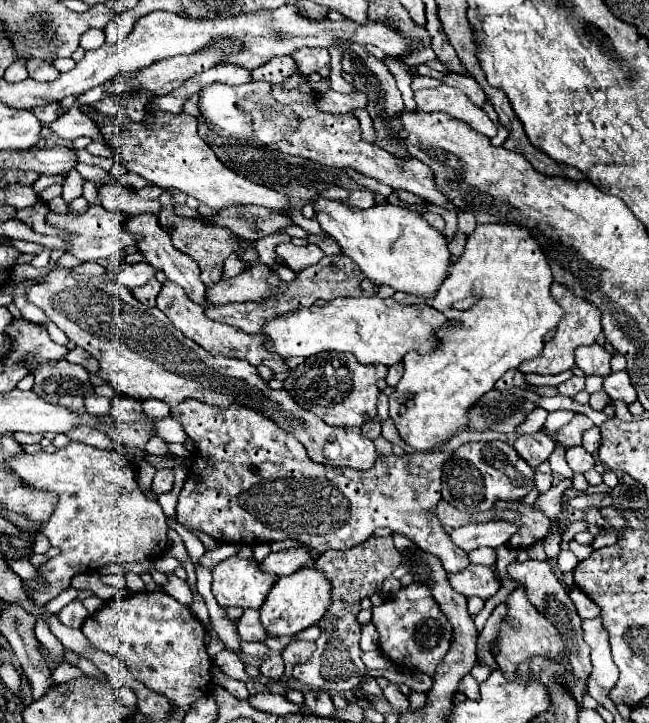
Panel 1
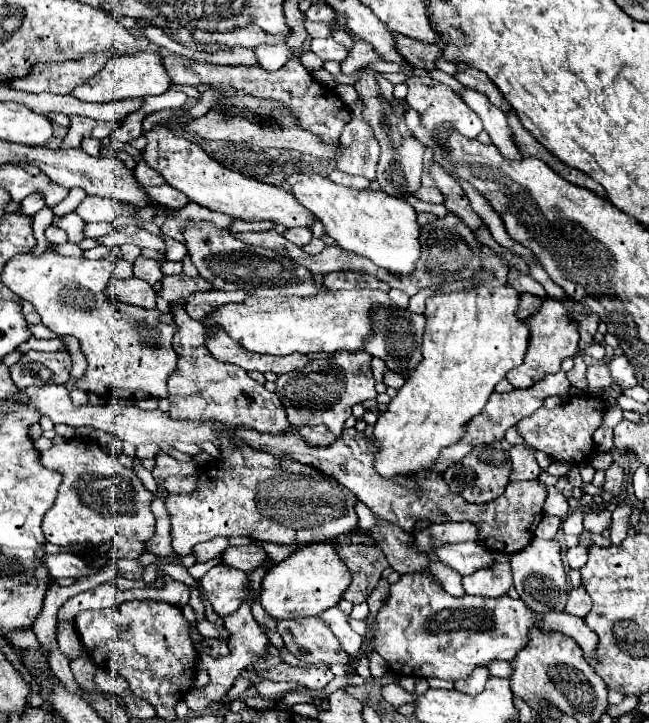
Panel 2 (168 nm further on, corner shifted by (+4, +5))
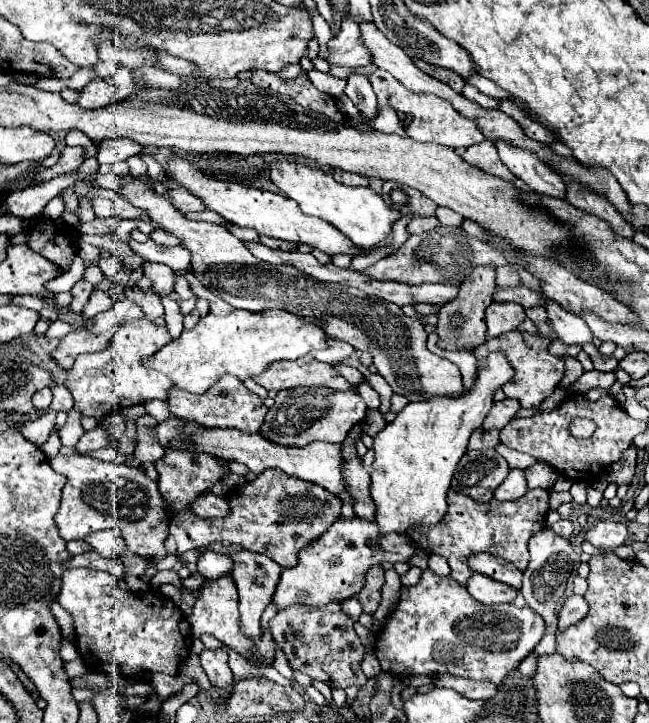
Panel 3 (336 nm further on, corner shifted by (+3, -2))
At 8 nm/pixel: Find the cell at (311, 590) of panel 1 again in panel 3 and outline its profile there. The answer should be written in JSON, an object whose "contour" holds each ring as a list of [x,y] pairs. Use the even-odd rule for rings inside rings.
{"contour":[[[340,517],[338,521],[334,521],[334,525],[330,525],[330,529],[326,529],[318,539],[310,541],[308,547],[300,551],[300,563],[296,567],[282,571],[272,601],[278,605],[278,609],[298,603],[310,607],[322,607],[332,601],[344,601],[362,589],[366,571],[372,565],[384,561],[388,563],[408,561],[414,551],[416,545],[408,537],[400,535],[380,537],[376,523],[370,523],[360,517],[352,519]]]}

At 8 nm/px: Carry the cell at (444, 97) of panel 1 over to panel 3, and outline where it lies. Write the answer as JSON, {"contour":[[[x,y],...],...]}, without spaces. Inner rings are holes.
{"contour":[[[376,69],[374,73],[370,73],[368,79],[370,79],[372,87],[374,87],[374,93],[378,95],[378,109],[392,107],[398,113],[404,113],[404,115],[412,117],[411,122],[405,127],[405,132],[411,139],[418,142],[440,143],[440,145],[456,149],[456,151],[484,141],[476,121],[456,113],[454,107],[448,101],[438,99],[436,95],[410,93],[400,81],[396,81],[388,71],[382,71],[382,69]],[[438,103],[440,103],[440,107],[438,107]]]}

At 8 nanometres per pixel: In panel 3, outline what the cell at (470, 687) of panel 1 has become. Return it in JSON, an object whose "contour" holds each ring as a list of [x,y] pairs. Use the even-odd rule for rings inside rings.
{"contour":[[[442,675],[442,677],[434,677],[432,681],[436,687],[446,687],[446,689],[454,689],[460,695],[468,697],[468,699],[492,699],[498,693],[498,687],[492,685],[490,681],[470,681],[464,677],[454,677],[454,675]]]}

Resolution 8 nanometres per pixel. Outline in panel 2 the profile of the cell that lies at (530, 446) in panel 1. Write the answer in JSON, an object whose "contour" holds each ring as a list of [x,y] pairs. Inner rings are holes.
{"contour":[[[525,442],[515,444],[515,446],[511,446],[509,456],[511,456],[511,462],[513,462],[511,480],[535,480],[541,474],[539,464],[535,460],[533,446],[525,446]]]}

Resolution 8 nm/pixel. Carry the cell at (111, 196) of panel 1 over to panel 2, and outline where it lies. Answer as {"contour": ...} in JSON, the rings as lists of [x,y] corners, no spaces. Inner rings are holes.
{"contour":[[[169,184],[145,188],[145,194],[149,194],[149,198],[153,198],[153,202],[161,202],[161,206],[169,206],[169,210],[179,210],[187,204],[187,196],[181,194],[179,190],[171,188]]]}

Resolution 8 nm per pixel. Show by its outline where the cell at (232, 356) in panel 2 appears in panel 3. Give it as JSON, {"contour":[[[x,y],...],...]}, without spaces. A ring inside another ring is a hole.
{"contour":[[[310,355],[296,361],[276,361],[260,377],[258,385],[266,391],[284,391],[294,387],[330,387],[332,391],[354,389],[332,365],[318,363]]]}

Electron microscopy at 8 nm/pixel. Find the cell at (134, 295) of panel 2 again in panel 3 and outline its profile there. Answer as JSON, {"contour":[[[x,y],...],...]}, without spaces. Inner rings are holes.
{"contour":[[[122,297],[108,311],[102,311],[94,319],[90,319],[90,327],[76,329],[68,333],[64,339],[60,339],[58,349],[52,351],[50,357],[64,371],[70,371],[78,355],[106,349],[114,333],[120,329],[120,325],[124,325],[130,319],[142,319],[142,317],[144,317],[142,309],[134,301]]]}

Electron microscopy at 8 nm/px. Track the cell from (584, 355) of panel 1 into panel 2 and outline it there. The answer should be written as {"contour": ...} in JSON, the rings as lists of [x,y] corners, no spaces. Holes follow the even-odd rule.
{"contour":[[[573,314],[573,318],[577,320],[577,324],[579,324],[579,334],[581,334],[581,340],[579,340],[579,350],[587,350],[591,344],[595,344],[593,334],[597,332],[599,318],[597,318],[595,314],[593,314],[593,316],[581,316],[581,314]]]}

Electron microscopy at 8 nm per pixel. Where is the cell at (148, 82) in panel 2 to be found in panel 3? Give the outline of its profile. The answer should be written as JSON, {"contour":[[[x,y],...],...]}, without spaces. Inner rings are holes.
{"contour":[[[120,69],[120,71],[118,71],[116,75],[112,75],[112,77],[90,81],[90,83],[80,91],[80,101],[78,101],[78,105],[80,105],[82,109],[100,109],[100,107],[106,107],[106,105],[110,105],[110,103],[116,103],[116,101],[122,101],[122,99],[132,97],[132,95],[136,93],[136,89],[140,89],[140,87],[134,85],[132,71],[130,71],[130,69]]]}

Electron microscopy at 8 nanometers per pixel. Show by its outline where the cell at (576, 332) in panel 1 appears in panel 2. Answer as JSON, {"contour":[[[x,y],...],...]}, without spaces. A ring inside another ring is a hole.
{"contour":[[[547,298],[543,300],[543,306],[539,308],[539,312],[527,320],[529,328],[531,328],[531,338],[529,338],[529,350],[527,356],[523,360],[523,364],[517,370],[511,370],[507,374],[507,380],[515,386],[515,388],[529,388],[535,382],[539,382],[543,376],[547,374],[555,374],[559,372],[559,366],[563,362],[563,358],[567,356],[575,356],[577,354],[577,342],[579,342],[579,330],[577,330],[577,322],[573,322],[571,312],[555,298]]]}

